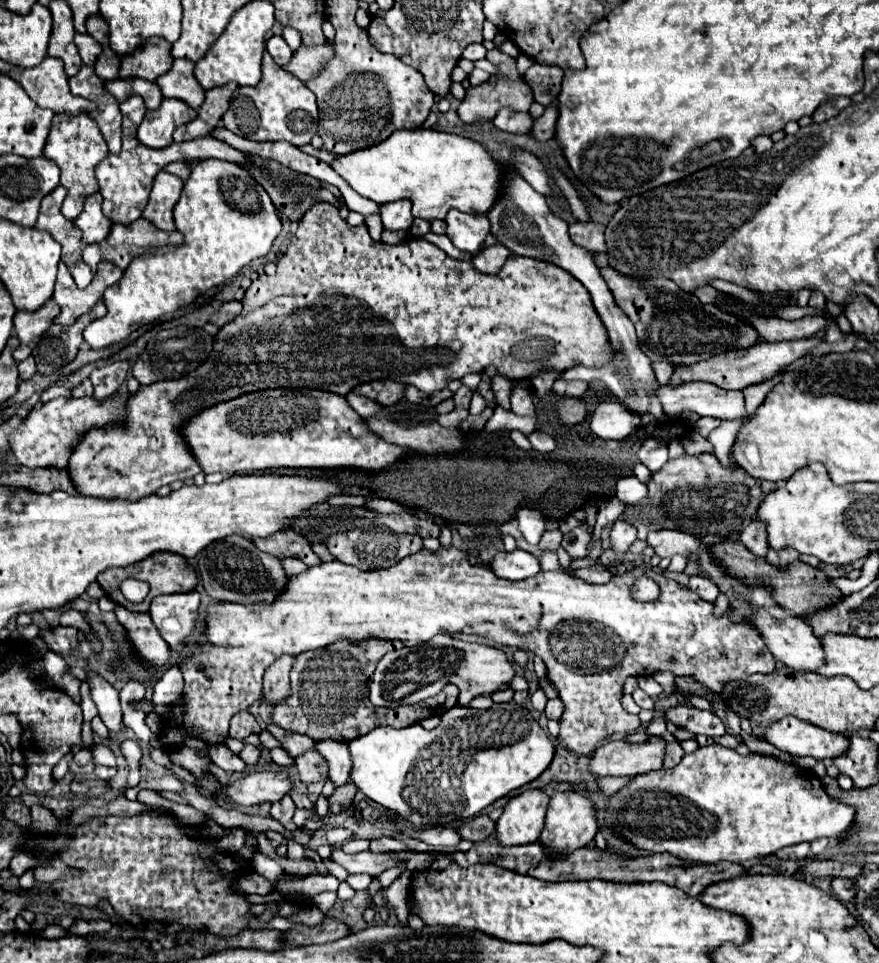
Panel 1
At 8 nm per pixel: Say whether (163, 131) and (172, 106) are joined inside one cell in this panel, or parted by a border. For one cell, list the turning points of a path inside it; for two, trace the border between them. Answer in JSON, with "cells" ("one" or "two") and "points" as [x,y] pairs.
{"cells":"one","points":[[165,118]]}

